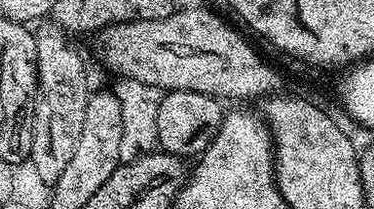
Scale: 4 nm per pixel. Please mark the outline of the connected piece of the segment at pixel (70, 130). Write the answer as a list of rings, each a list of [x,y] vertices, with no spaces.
[[[52,19],[39,22],[34,29],[36,87],[34,103],[33,140],[29,164],[37,177],[51,187],[62,175],[74,153],[78,136],[82,133],[90,86],[81,57],[70,45],[65,31]]]

